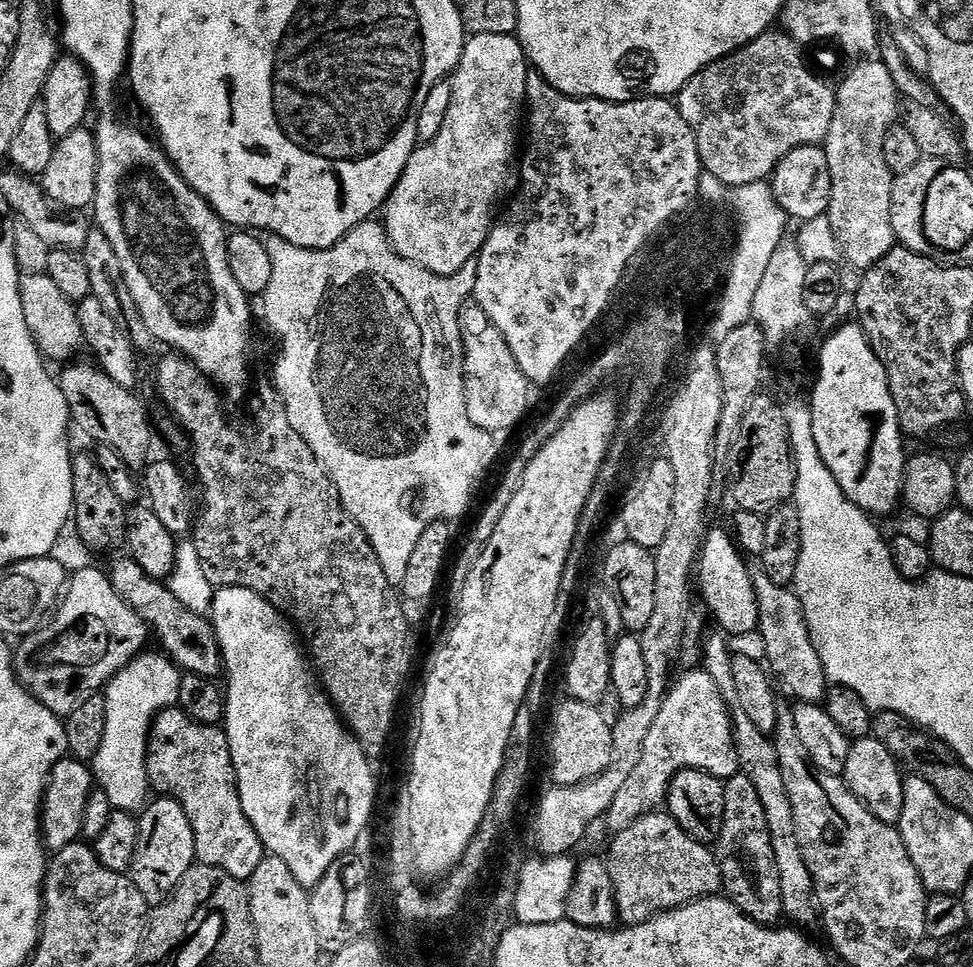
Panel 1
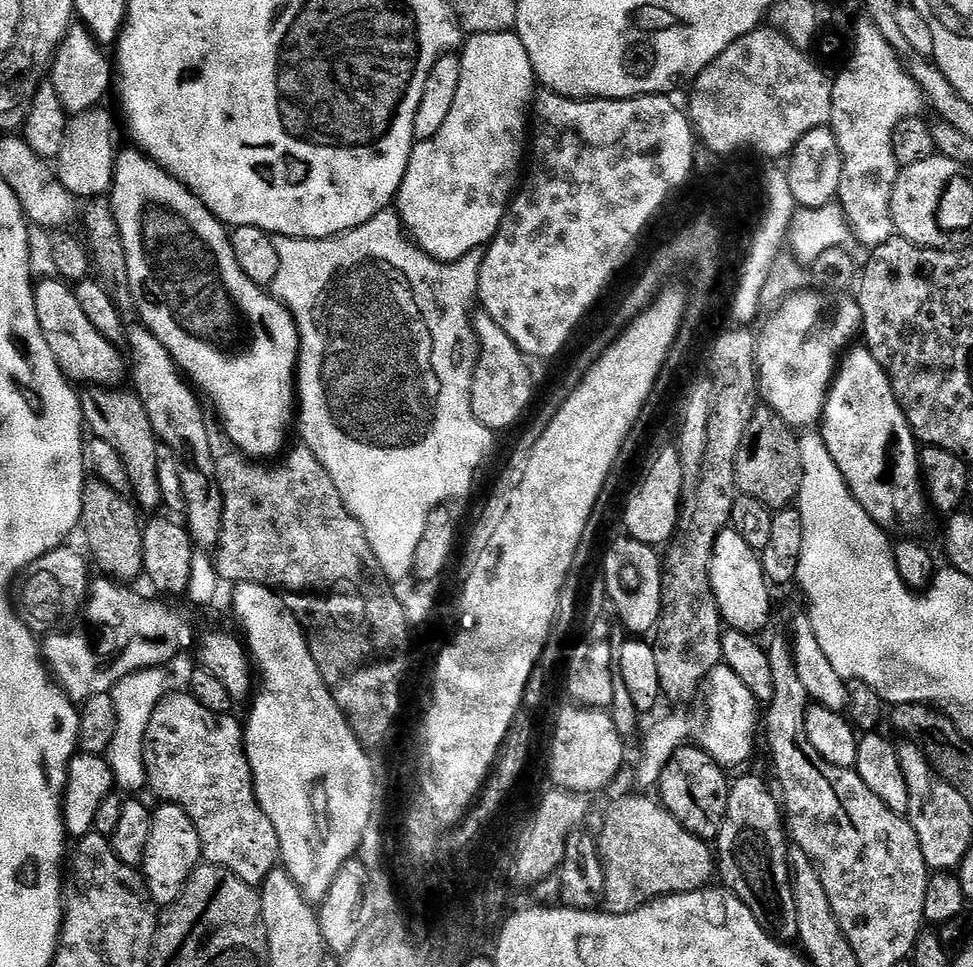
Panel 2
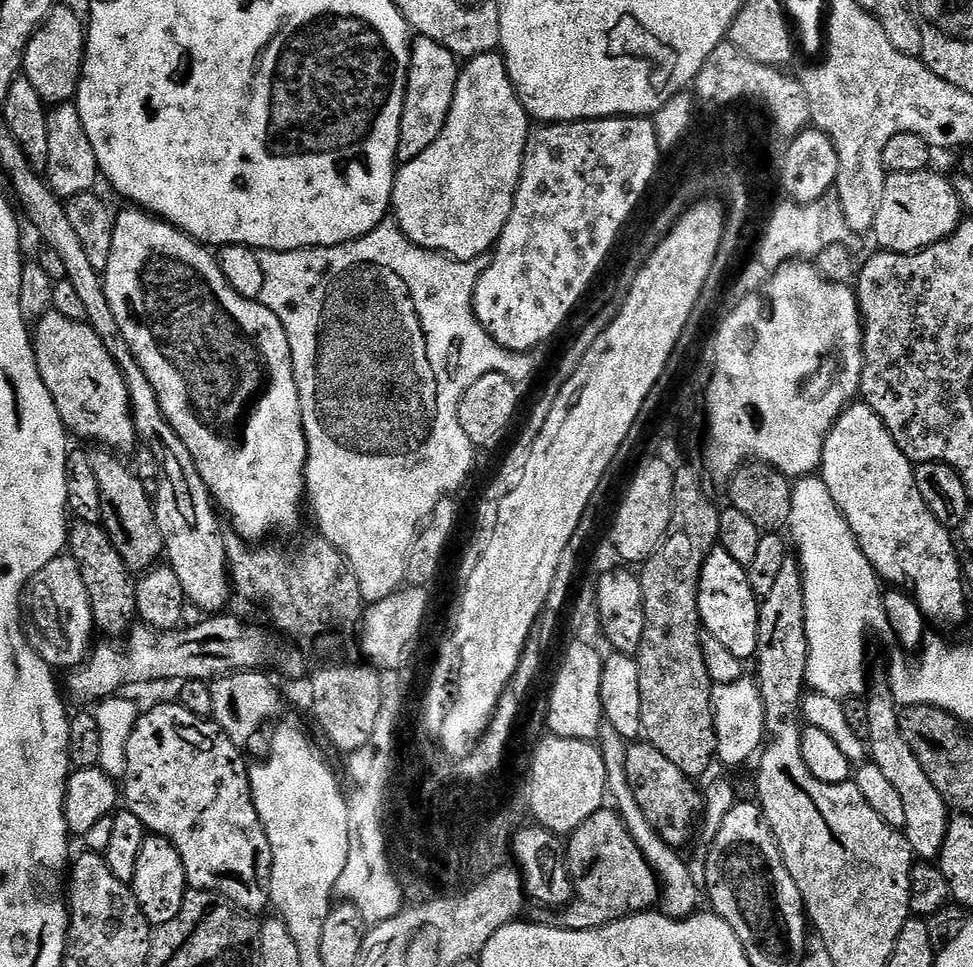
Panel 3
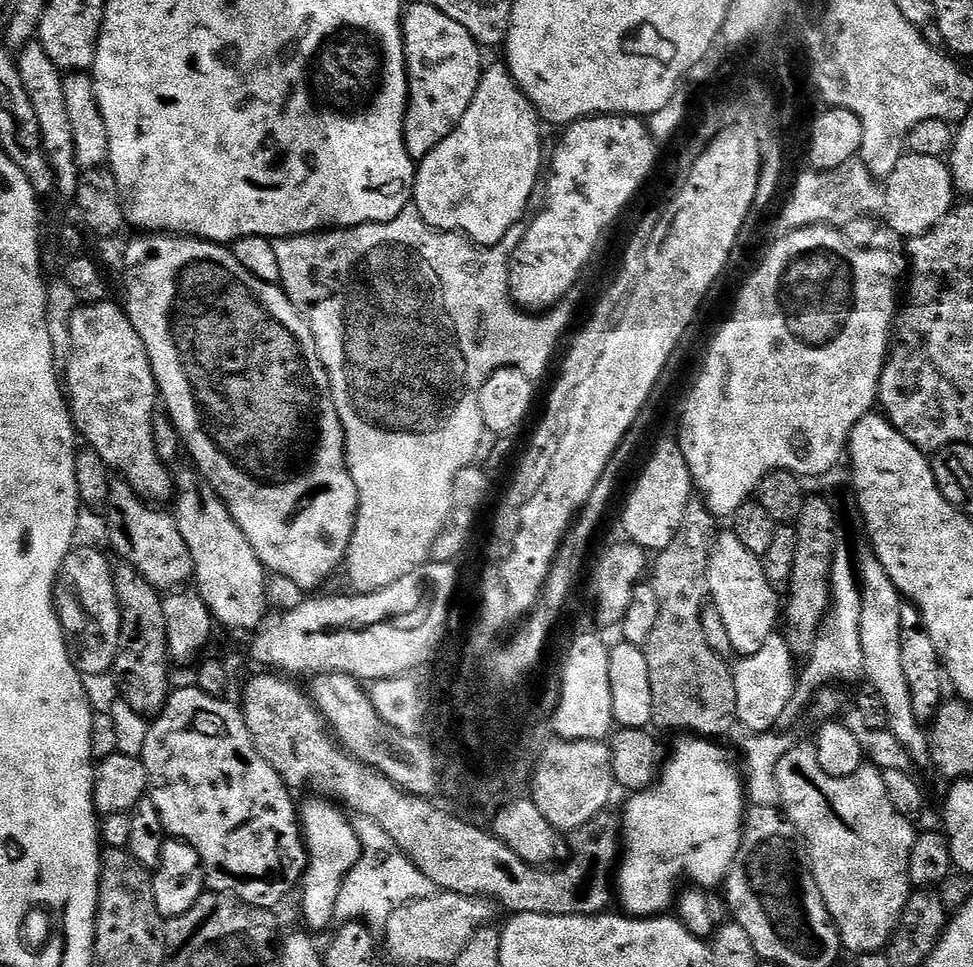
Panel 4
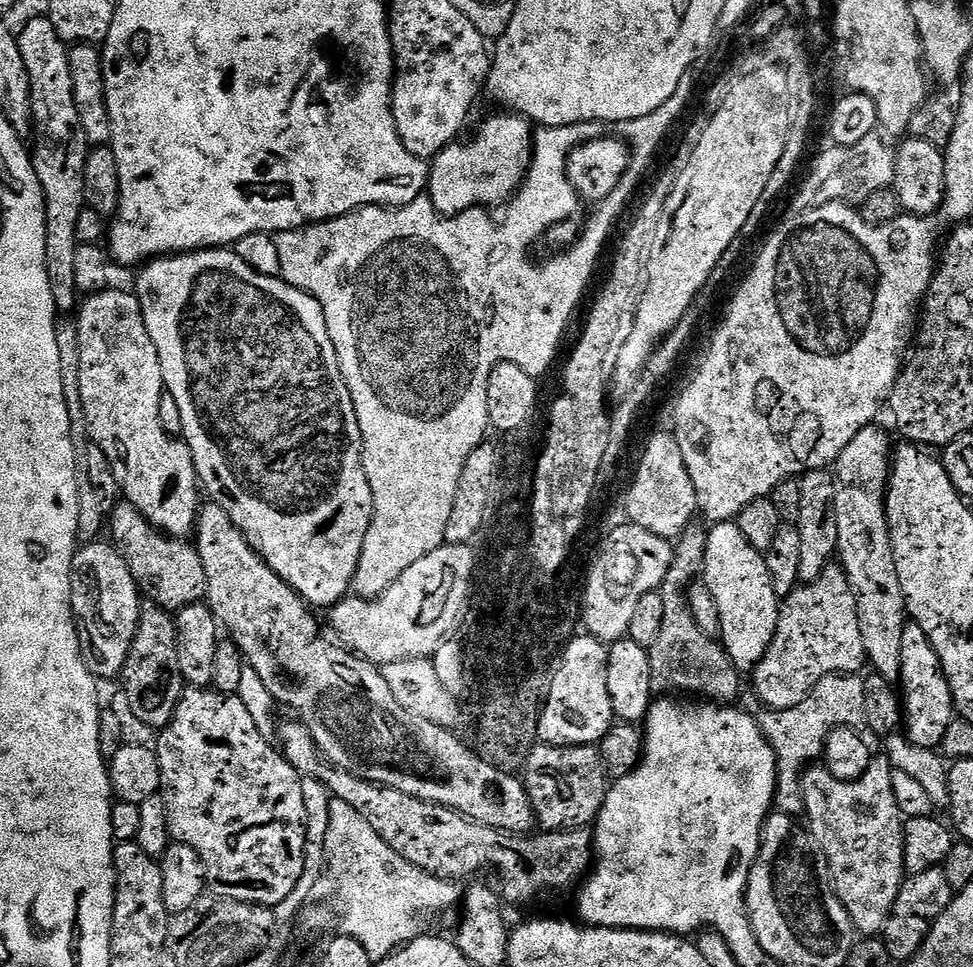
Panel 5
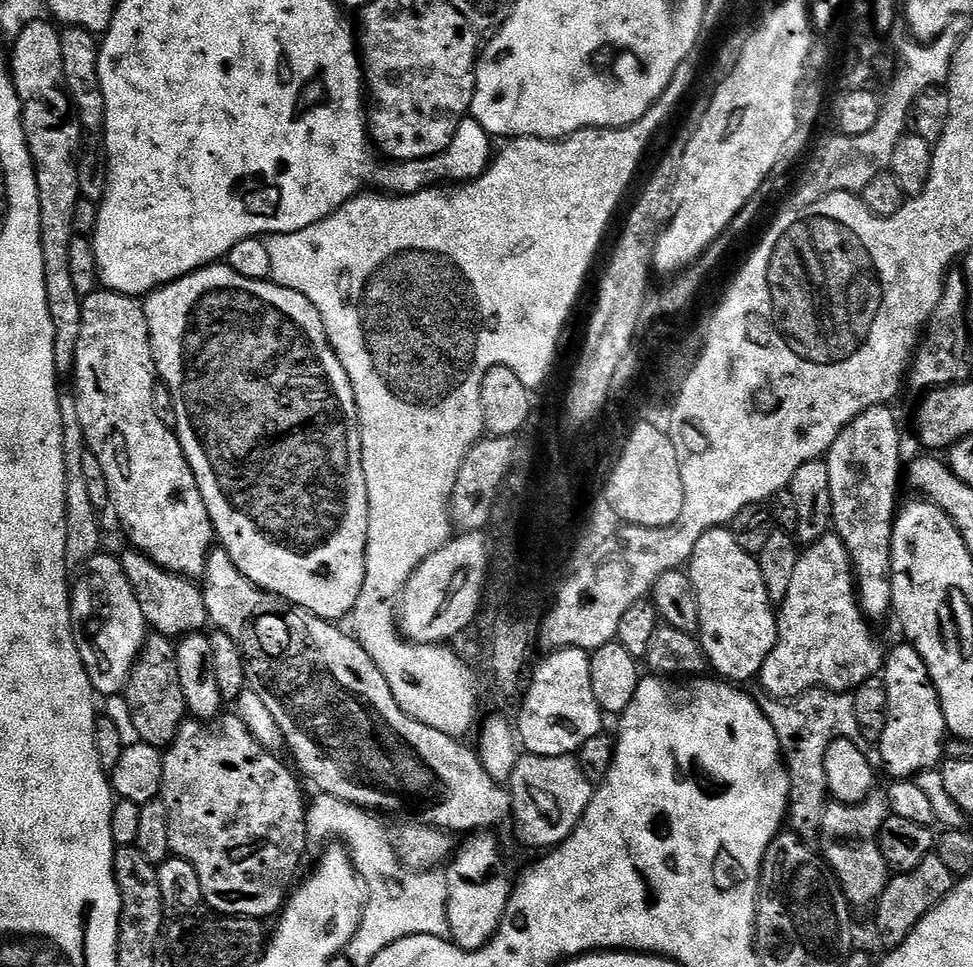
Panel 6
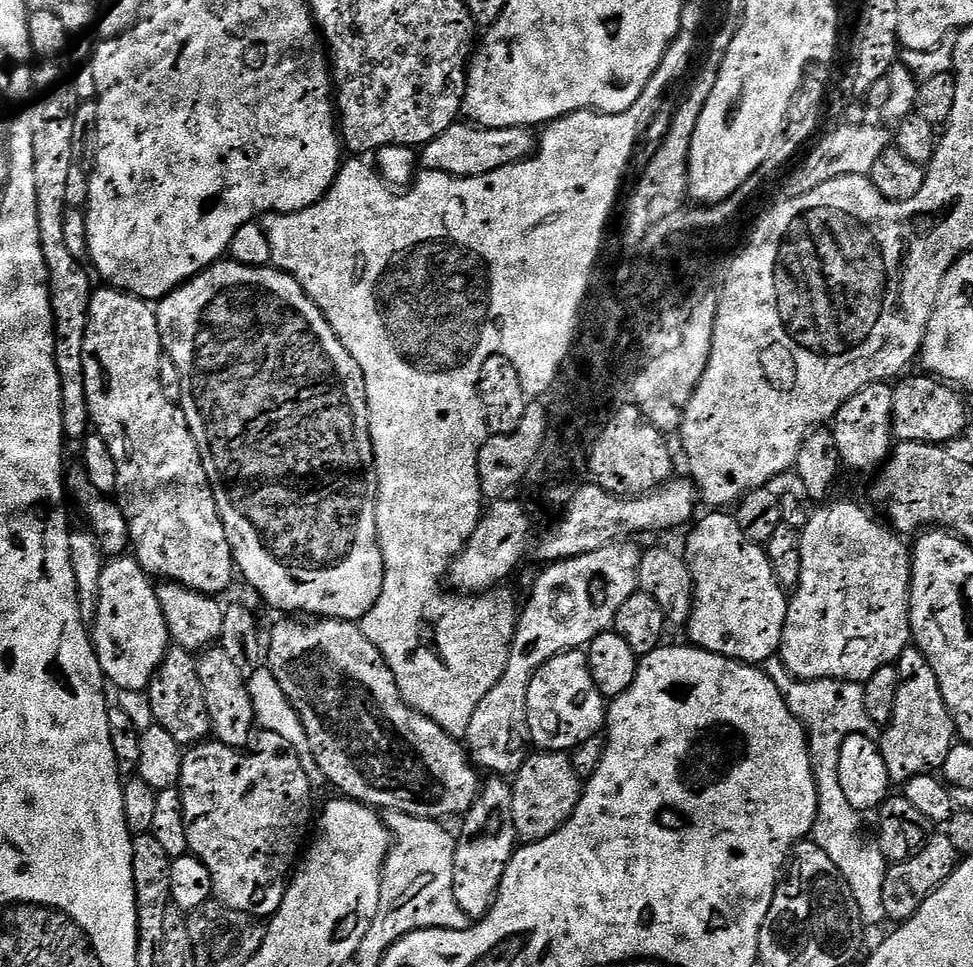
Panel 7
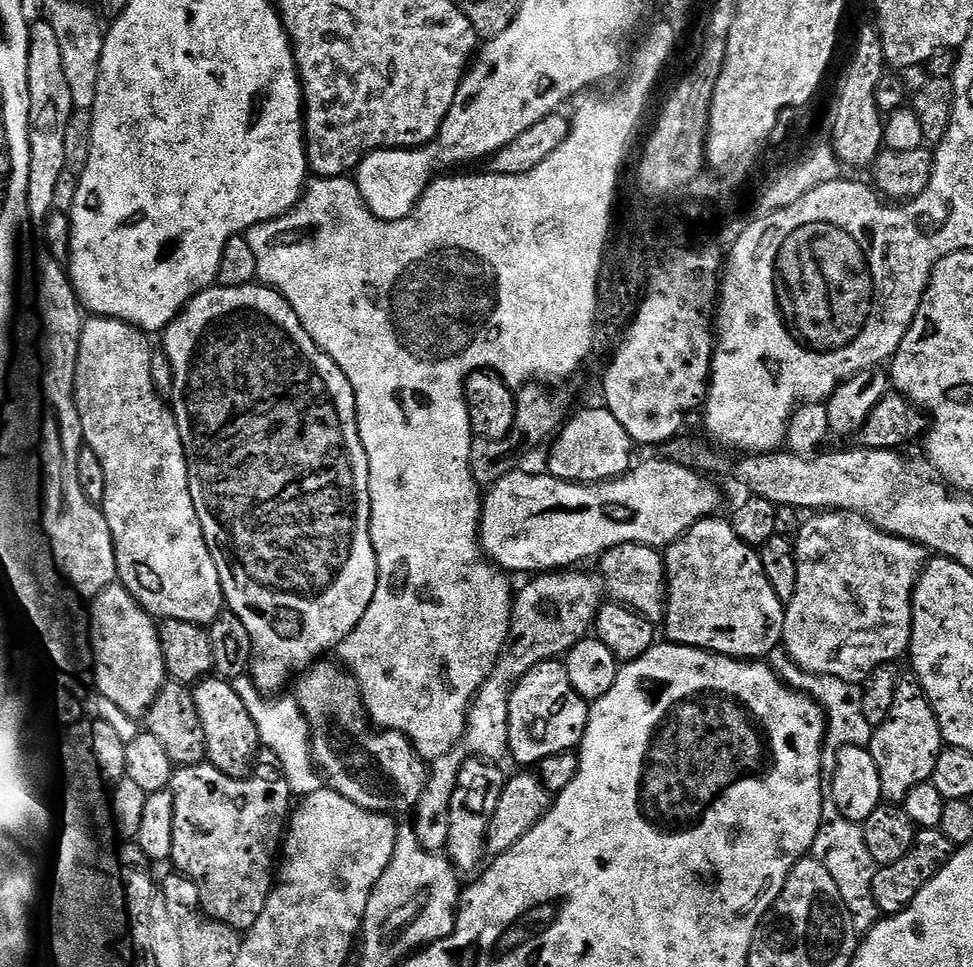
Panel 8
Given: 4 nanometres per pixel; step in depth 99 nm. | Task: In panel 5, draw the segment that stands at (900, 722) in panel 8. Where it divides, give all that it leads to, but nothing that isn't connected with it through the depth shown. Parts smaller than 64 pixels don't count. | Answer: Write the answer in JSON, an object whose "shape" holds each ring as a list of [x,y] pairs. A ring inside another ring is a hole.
{"shape":[[[908,622],[904,626],[898,696],[902,701],[902,732],[916,747],[939,749],[954,723],[954,705],[948,679],[940,669],[940,660],[922,630]]]}

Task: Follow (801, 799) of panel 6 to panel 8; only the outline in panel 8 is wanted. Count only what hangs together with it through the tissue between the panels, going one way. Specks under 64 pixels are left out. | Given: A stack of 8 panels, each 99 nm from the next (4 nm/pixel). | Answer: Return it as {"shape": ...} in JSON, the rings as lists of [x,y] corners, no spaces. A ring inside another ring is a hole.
{"shape":[[[782,644],[771,651],[768,662],[783,682],[788,684],[789,687],[815,697],[825,711],[826,727],[823,752],[825,775],[830,776],[835,771],[838,753],[844,745],[854,744],[865,747],[871,745],[875,727],[866,719],[866,714],[862,707],[864,690],[859,683],[838,678],[836,675],[818,675],[805,672],[789,658],[788,649]],[[830,796],[824,799],[823,823],[819,826],[812,854],[815,859],[822,861],[837,882],[843,901],[850,910],[856,932],[858,934],[869,932],[882,916],[873,892],[874,874],[878,866],[866,844],[863,827],[846,819],[840,812],[838,804]]]}

